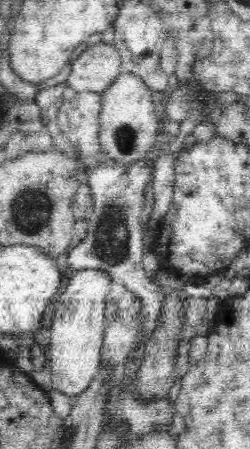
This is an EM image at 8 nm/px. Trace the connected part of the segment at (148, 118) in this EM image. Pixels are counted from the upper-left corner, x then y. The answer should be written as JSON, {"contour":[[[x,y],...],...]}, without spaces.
{"contour":[[[123,72],[104,92],[100,111],[99,140],[103,155],[115,162],[130,164],[145,158],[160,131],[160,108],[151,98],[152,91],[137,75]]]}

